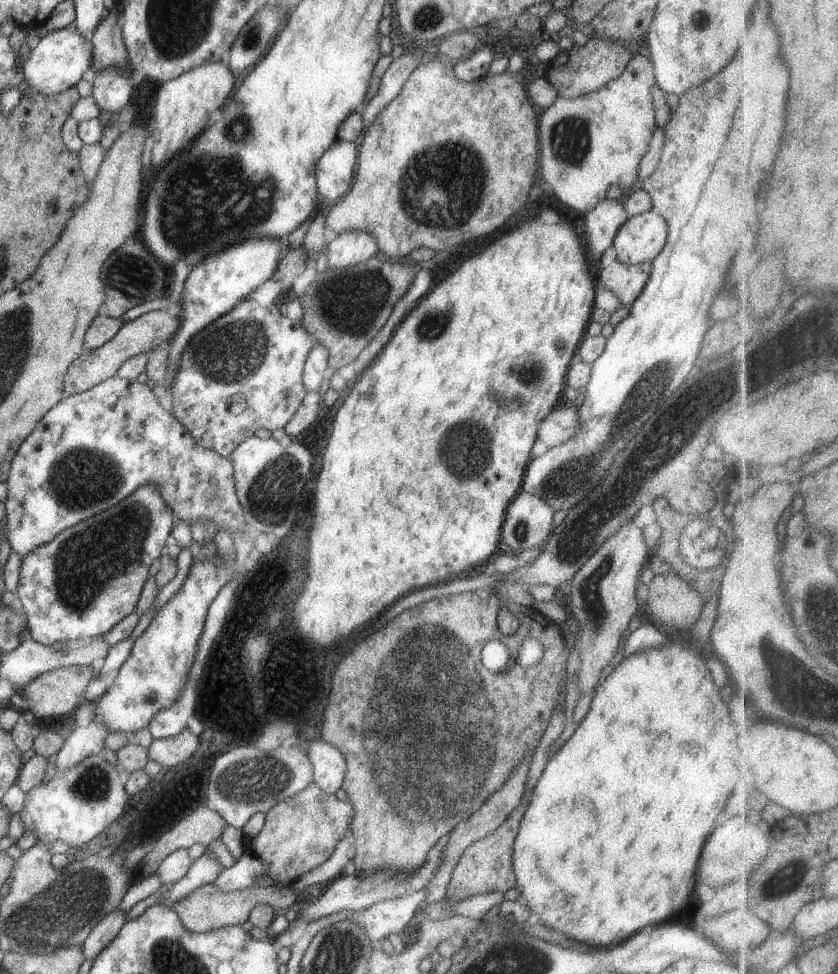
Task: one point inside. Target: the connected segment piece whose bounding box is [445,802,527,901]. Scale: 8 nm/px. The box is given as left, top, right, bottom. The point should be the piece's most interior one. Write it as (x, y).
(485, 866)

